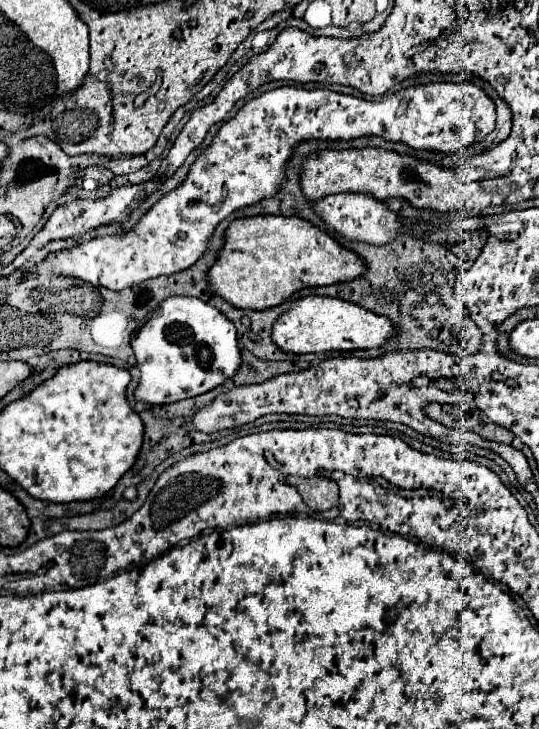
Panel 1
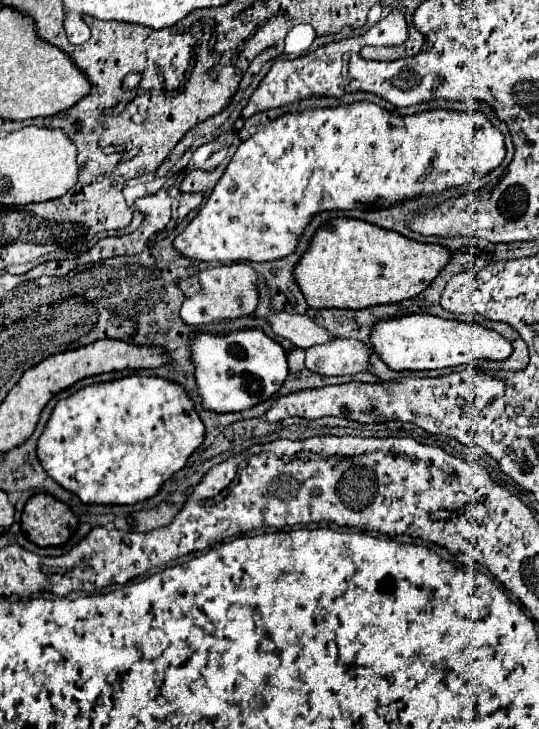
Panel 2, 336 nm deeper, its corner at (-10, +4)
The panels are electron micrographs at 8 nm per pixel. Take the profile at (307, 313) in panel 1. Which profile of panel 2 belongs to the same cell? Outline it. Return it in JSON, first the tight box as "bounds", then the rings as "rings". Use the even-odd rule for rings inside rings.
{"bounds":[369,314,511,370],"rings":[[[407,314],[399,318],[377,320],[371,326],[369,348],[391,368],[391,370],[433,370],[461,366],[471,360],[505,360],[511,354],[511,344],[495,330],[483,328],[473,322],[443,320],[431,314]]]}

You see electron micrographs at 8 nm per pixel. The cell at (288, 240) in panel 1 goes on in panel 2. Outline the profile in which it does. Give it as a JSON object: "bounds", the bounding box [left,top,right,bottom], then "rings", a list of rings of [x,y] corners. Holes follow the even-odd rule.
{"bounds":[293,218,447,308],"rings":[[[335,218],[315,230],[309,248],[295,264],[293,278],[307,304],[321,308],[367,308],[417,296],[447,264],[447,250],[421,244],[355,218]]]}

